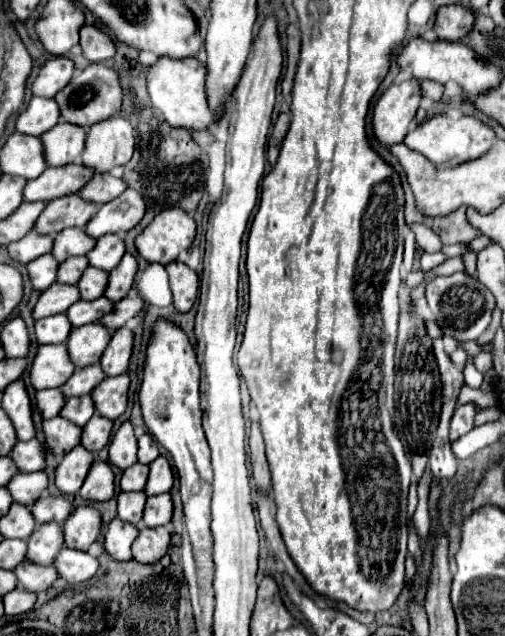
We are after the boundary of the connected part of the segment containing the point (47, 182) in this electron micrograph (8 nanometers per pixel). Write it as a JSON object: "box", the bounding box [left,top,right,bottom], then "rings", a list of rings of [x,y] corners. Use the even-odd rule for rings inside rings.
{"box":[24,164,94,202],"rings":[[[68,164],[60,168],[48,166],[46,172],[42,172],[42,176],[26,184],[24,200],[26,202],[36,202],[36,200],[50,202],[60,196],[76,194],[90,182],[92,176],[94,176],[94,170],[84,164]]]}

